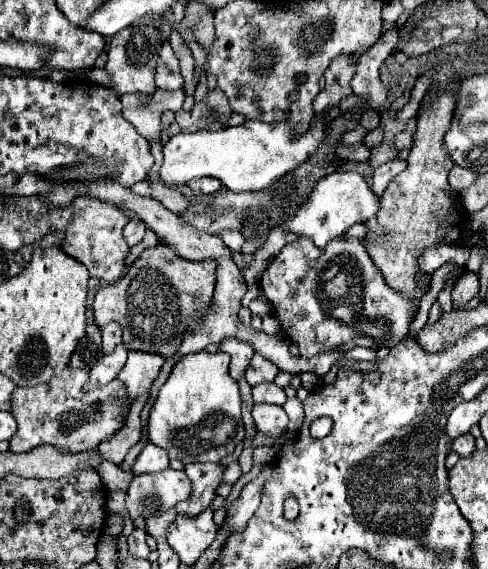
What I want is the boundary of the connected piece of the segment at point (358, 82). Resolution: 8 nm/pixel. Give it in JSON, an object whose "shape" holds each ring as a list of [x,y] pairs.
{"shape":[[[393,27],[381,35],[381,39],[359,57],[357,73],[351,81],[351,89],[355,95],[365,97],[371,105],[371,109],[379,111],[387,101],[387,87],[379,79],[379,67],[383,61],[395,51],[395,45],[399,41],[399,27]]]}

